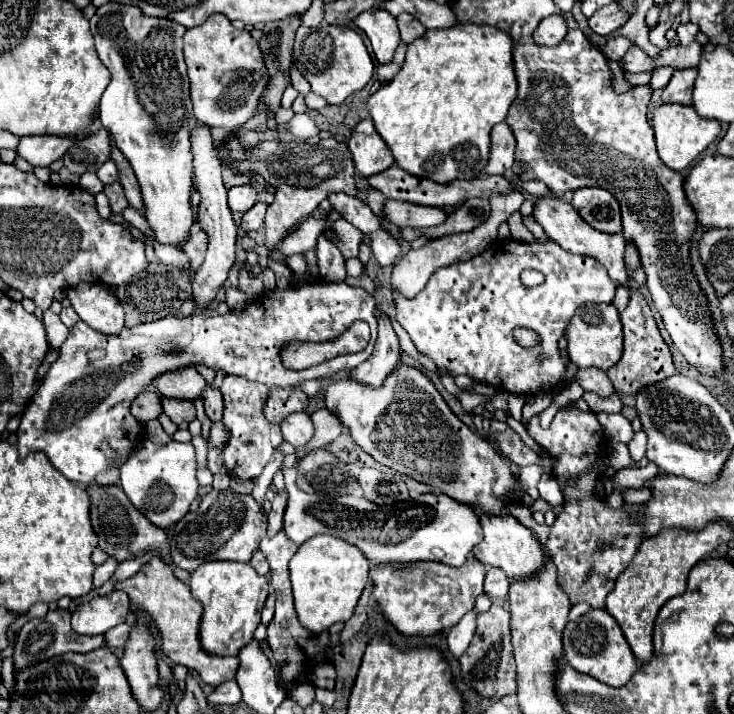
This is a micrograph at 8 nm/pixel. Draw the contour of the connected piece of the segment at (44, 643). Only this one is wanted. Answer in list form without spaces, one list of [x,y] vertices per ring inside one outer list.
[[[51,608],[43,618],[31,618],[21,630],[19,630],[19,638],[15,644],[15,668],[25,668],[29,664],[41,662],[45,658],[51,658],[55,654],[63,654],[63,652],[87,652],[99,646],[105,646],[105,638],[103,636],[77,636],[77,632],[73,632],[71,624],[71,612],[69,610],[61,610],[61,608]]]

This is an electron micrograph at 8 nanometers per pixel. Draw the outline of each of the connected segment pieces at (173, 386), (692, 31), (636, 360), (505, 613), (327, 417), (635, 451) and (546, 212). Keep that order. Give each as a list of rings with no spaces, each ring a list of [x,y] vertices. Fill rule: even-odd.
[[[183,368],[179,372],[169,372],[159,376],[155,380],[155,386],[167,398],[195,402],[197,398],[203,396],[207,382],[195,368]]]
[[[687,22],[687,24],[679,24],[679,28],[677,28],[677,40],[679,40],[679,44],[683,44],[683,46],[691,44],[691,42],[695,40],[697,32],[699,32],[697,24],[691,24],[691,22]]]
[[[633,288],[629,290],[631,290],[629,306],[621,312],[621,322],[623,322],[623,332],[625,332],[625,350],[623,350],[621,360],[613,368],[607,370],[607,376],[611,378],[615,390],[623,394],[635,394],[639,388],[675,374],[671,352],[657,330],[657,324],[653,320],[647,300],[641,296],[641,292],[635,292]]]
[[[493,604],[487,612],[479,612],[475,636],[467,652],[459,658],[463,682],[483,698],[503,698],[517,692],[517,670],[513,664],[509,618],[509,610],[499,604]]]
[[[329,408],[315,410],[311,414],[311,420],[315,424],[315,436],[313,436],[313,440],[305,448],[297,450],[297,462],[301,460],[301,456],[307,456],[309,452],[315,452],[317,448],[329,446],[345,430],[345,426],[341,426],[337,414],[333,414]]]
[[[643,430],[637,432],[635,438],[629,442],[629,454],[631,454],[631,458],[633,458],[635,462],[639,462],[639,460],[645,456],[645,442],[647,442],[647,438],[645,438]]]
[[[541,198],[533,204],[533,216],[535,220],[543,226],[545,234],[557,242],[563,250],[571,252],[571,254],[583,254],[583,256],[595,256],[609,272],[611,280],[615,280],[617,284],[625,284],[627,282],[627,274],[625,274],[625,266],[623,266],[623,254],[625,254],[625,238],[623,234],[605,234],[605,232],[597,232],[593,230],[581,216],[579,212],[565,200],[557,200],[557,198]]]

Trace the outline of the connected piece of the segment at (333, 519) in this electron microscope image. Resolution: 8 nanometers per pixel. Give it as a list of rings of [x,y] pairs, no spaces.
[[[285,468],[283,474],[289,492],[283,530],[297,546],[317,534],[331,534],[335,538],[345,538],[349,544],[355,544],[375,566],[413,562],[441,562],[447,566],[461,566],[473,546],[483,540],[479,514],[471,506],[461,504],[445,494],[421,494],[401,504],[379,506],[365,496],[323,498],[317,494],[307,494],[295,484],[295,468]]]

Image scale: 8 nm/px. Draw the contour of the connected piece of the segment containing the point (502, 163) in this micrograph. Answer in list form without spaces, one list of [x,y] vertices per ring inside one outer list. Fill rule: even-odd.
[[[503,122],[497,124],[491,132],[491,156],[485,174],[503,174],[509,170],[515,162],[515,146],[517,140],[513,140],[511,128]]]

